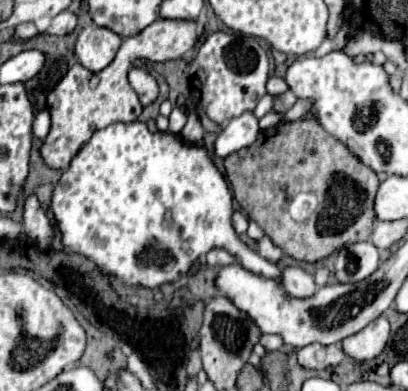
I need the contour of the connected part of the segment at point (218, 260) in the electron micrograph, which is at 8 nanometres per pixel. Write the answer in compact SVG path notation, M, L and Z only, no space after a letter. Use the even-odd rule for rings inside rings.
M214 248L206 254L206 264L212 266L212 268L224 268L224 266L234 264L234 262L236 262L236 258L232 254L220 250L220 248Z

